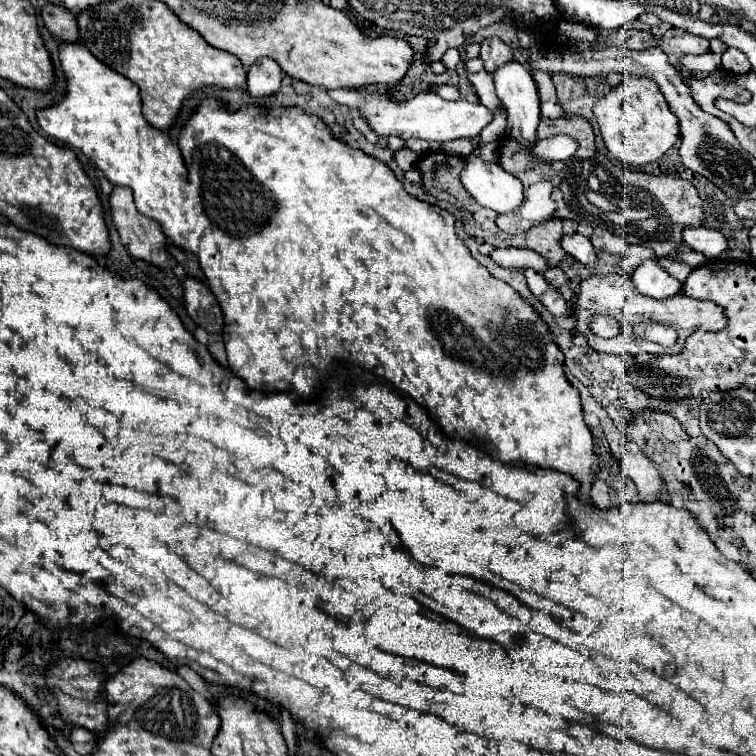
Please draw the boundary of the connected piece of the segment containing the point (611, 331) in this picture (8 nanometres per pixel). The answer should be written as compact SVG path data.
M595 315L595 322L593 322L593 332L597 336L611 336L618 335L621 331L620 324L612 316Z

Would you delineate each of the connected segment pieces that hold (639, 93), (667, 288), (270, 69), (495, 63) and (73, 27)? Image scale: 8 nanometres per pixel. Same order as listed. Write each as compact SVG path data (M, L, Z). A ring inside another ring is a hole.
M625 76L623 82L611 88L593 108L601 138L607 150L629 166L645 166L665 156L665 152L679 140L679 120L669 110L657 82L643 76Z
M647 260L637 266L631 274L631 280L635 282L635 290L639 294L651 298L669 298L681 292L681 284L655 260Z
M263 56L247 70L247 92L251 92L253 96L267 96L271 92L277 92L281 86L281 78L283 72L279 64Z
M491 38L481 44L481 60L487 72L495 72L495 68L511 62L511 50L501 40Z
M45 4L41 8L41 16L45 22L45 28L57 36L59 42L77 42L79 40L79 28L73 12L67 12L67 8L59 4Z

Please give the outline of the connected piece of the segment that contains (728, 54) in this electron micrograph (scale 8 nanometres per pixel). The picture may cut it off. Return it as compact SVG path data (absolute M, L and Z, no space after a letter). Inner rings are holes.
M727 48L723 52L723 60L721 62L723 62L723 68L733 72L733 74L747 74L747 72L751 72L751 64L749 64L747 56L743 52L735 50L735 48Z

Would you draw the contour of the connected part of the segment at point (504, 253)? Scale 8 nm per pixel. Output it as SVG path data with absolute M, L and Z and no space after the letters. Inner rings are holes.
M499 248L499 250L493 250L491 252L491 258L499 264L499 266L505 266L505 268L533 268L537 270L539 274L543 274L549 266L547 262L543 260L543 256L531 252L531 250L525 250L525 248Z

